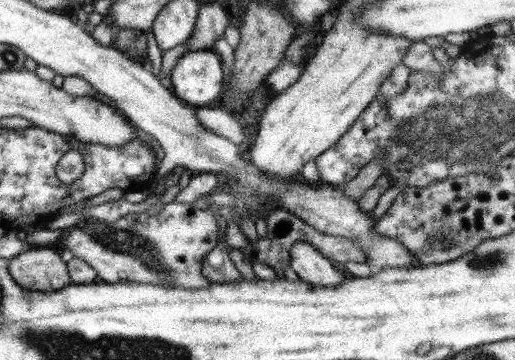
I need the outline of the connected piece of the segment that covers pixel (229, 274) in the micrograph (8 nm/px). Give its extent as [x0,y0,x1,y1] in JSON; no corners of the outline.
[202,243,242,285]

